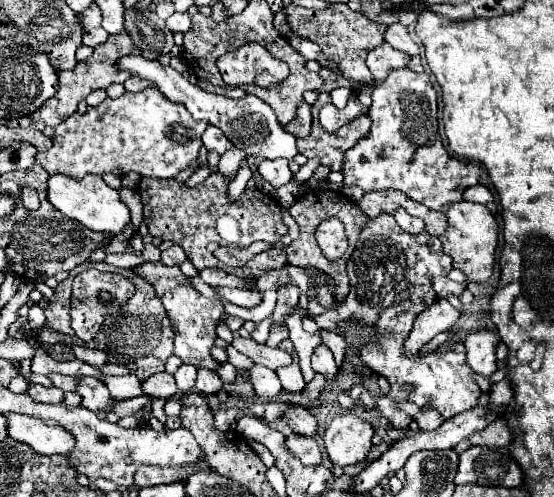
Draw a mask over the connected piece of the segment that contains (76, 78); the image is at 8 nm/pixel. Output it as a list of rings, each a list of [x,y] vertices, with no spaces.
[[[126,30],[110,36],[104,44],[94,48],[94,52],[88,60],[78,62],[74,70],[58,72],[58,94],[54,98],[50,98],[50,102],[46,102],[46,106],[42,106],[42,110],[38,110],[38,114],[30,114],[30,118],[18,118],[18,128],[36,128],[36,130],[56,128],[62,120],[66,120],[70,114],[76,112],[78,102],[84,100],[92,90],[108,88],[114,82],[126,82],[126,78],[130,78],[130,74],[122,74],[120,70],[114,70],[114,62],[120,56],[128,56],[128,54],[140,54],[140,52],[134,46],[134,42],[130,40],[130,36],[126,34]]]

